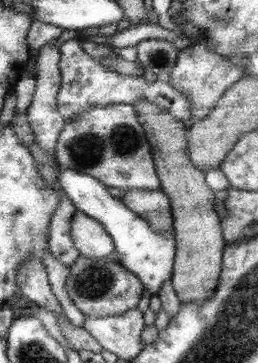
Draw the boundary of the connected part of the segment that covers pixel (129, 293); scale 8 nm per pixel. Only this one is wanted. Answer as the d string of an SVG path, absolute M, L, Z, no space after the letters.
M81 256L70 268L65 288L84 315L109 317L135 309L145 286L136 274L124 267L115 257L99 260Z

